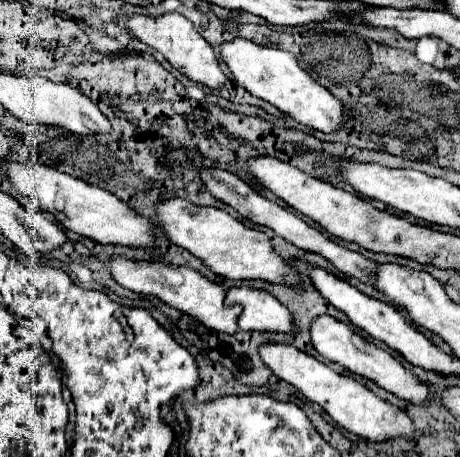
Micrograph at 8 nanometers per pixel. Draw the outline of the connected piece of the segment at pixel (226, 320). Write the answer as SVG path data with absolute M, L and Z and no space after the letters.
M99 256L103 262L109 264L109 270L117 284L123 288L129 288L137 294L147 294L147 296L157 296L165 304L173 306L179 312L185 312L187 316L193 316L197 322L201 322L209 330L217 330L221 334L233 334L239 332L237 316L241 314L241 304L227 306L225 304L225 286L209 282L205 276L201 276L197 270L187 268L187 266L173 266L173 264L163 264L163 262L133 262L125 260L119 256Z

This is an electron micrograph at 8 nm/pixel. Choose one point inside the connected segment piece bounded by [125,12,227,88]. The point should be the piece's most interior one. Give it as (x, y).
(173, 35)

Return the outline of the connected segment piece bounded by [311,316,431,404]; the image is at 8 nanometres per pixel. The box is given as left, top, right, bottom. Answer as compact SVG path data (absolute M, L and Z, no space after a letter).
M319 316L311 324L311 340L313 340L315 350L323 358L341 364L343 368L347 368L353 374L359 374L359 376L373 380L377 386L395 394L397 398L407 400L411 404L429 404L431 402L429 388L425 388L425 382L421 382L411 370L407 370L391 352L387 352L387 350L375 346L373 342L365 340L363 336L355 334L347 324L335 320L331 316Z

